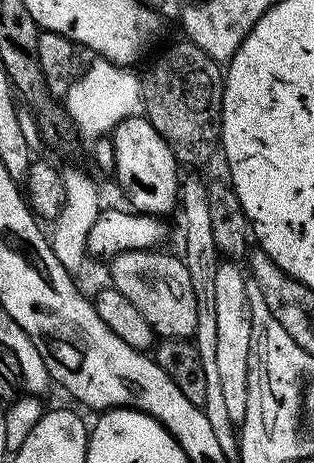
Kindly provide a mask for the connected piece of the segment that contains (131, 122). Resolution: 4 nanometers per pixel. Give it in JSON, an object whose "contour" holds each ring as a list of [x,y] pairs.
{"contour":[[[131,116],[122,121],[110,133],[110,137],[115,148],[115,168],[114,178],[118,180],[121,190],[124,192],[129,204],[127,205],[137,213],[166,216],[173,207],[178,204],[180,194],[180,176],[177,176],[180,166],[174,158],[173,152],[166,146],[162,134],[158,134],[158,130],[154,130],[154,126],[150,126],[148,117]]]}

